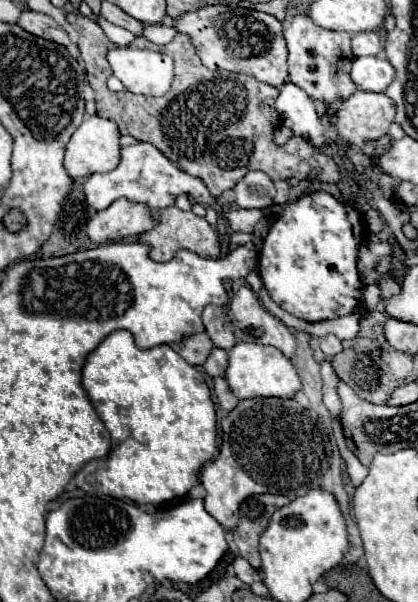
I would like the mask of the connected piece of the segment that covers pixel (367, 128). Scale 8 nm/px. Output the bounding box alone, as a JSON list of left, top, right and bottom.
[334,91,394,145]

